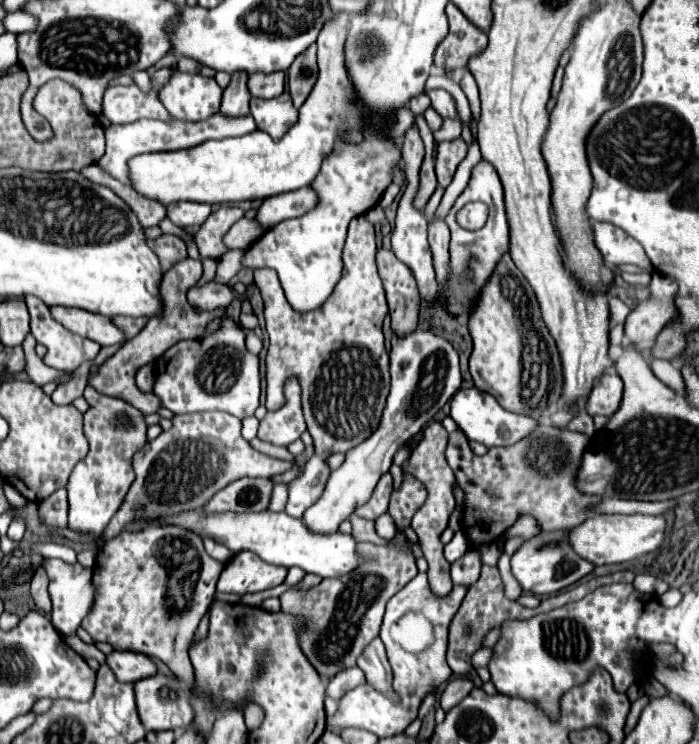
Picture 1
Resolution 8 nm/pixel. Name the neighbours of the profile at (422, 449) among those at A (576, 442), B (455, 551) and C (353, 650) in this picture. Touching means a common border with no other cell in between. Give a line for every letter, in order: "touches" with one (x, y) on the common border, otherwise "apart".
A: touches (447, 460)
B: touches (444, 555)
C: touches (422, 486)

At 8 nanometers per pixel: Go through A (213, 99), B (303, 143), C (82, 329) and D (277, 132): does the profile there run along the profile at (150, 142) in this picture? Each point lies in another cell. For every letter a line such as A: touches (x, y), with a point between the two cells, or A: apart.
A: touches (195, 121)
B: touches (180, 149)
C: apart
D: touches (253, 119)

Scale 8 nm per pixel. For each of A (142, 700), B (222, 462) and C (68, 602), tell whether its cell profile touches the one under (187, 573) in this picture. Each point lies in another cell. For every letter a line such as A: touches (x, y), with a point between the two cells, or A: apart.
A: touches (181, 681)
B: touches (112, 538)
C: touches (94, 596)

